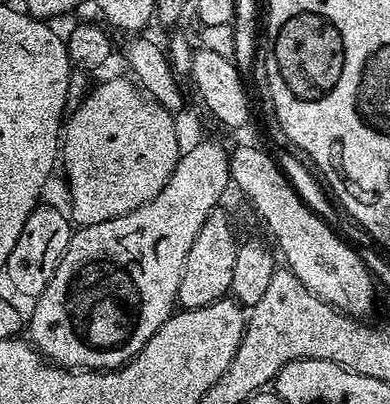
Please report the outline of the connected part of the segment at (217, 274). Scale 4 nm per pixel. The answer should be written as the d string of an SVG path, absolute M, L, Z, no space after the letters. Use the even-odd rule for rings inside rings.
M218 207L211 215L207 215L203 227L199 227L199 235L195 235L195 243L191 243L191 251L187 251L187 259L183 263L183 275L179 279L177 292L177 305L181 309L198 309L222 300L229 293L231 274L235 272L235 255L239 237L233 234L233 221L223 210L224 208Z

